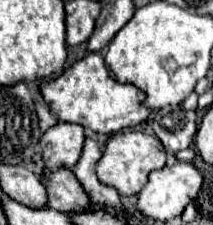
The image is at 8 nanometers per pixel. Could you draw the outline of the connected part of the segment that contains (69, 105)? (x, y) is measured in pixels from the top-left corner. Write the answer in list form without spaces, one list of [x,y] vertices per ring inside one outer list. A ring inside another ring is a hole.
[[[89,53],[83,59],[75,61],[59,77],[41,83],[41,95],[47,101],[51,113],[59,121],[79,123],[95,133],[113,135],[121,129],[135,127],[149,117],[149,109],[143,107],[143,93],[135,85],[123,85],[111,79],[103,55]]]

